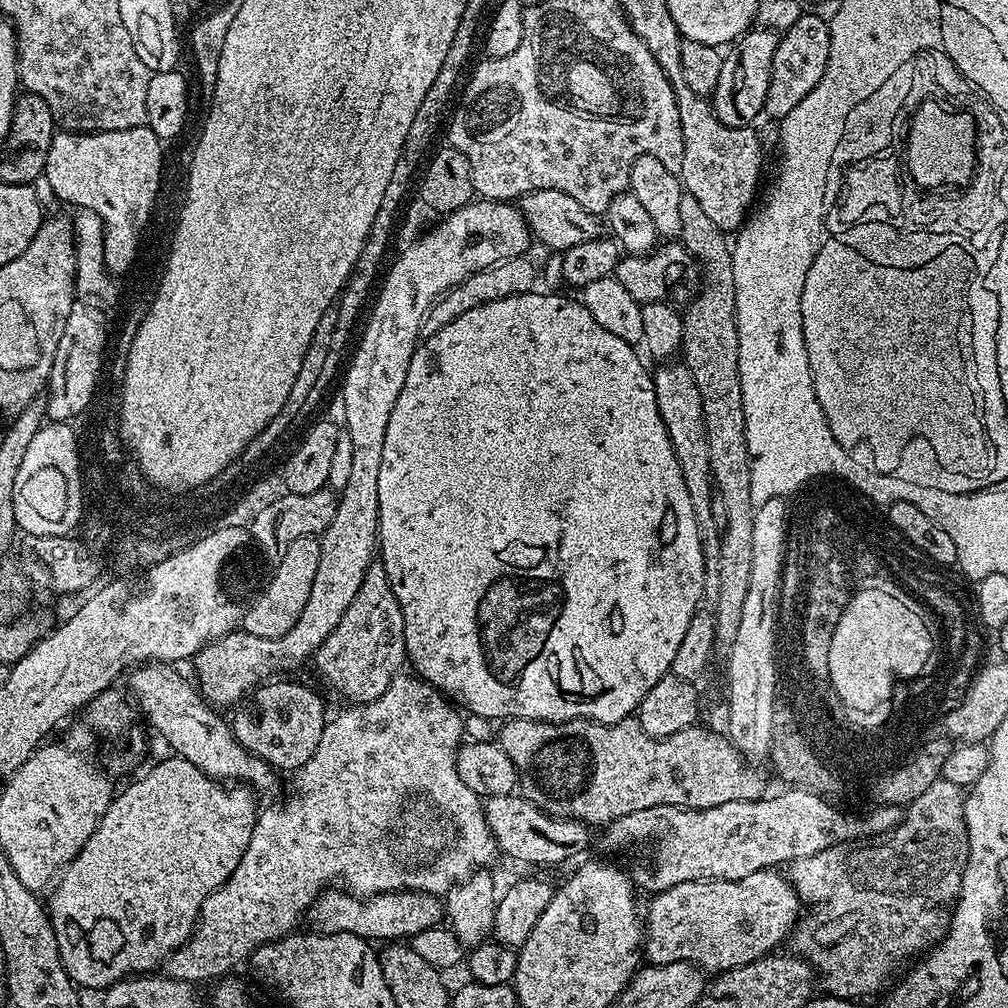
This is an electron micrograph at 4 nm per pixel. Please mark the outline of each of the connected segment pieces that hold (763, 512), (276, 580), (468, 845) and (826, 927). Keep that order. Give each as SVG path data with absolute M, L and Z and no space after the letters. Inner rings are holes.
M774 501L762 502L756 508L754 514L754 531L753 531L753 557L752 568L750 570L750 590L746 593L746 603L742 606L742 623L738 626L738 635L734 638L732 643L732 649L726 654L726 660L728 660L728 729L726 729L726 735L731 740L732 745L740 752L740 755L749 762L760 762L756 760L767 761L769 759L769 752L771 750L771 722L774 720L774 702L776 696L776 671L772 665L776 662L776 633L778 631L778 625L776 623L780 620L780 588L784 584L784 563L785 563L785 548L788 546L788 527L789 520L786 514L786 506L782 506Z
M317 537L294 538L294 542L286 546L286 554L282 554L282 558L275 561L273 568L276 569L273 570L268 585L260 593L257 591L254 599L245 607L243 631L258 638L282 638L282 634L292 629L298 622L302 610L306 610L306 602L314 586L314 574L318 574L319 557L320 542Z
M401 674L395 676L390 682L390 686L386 690L386 694L382 694L376 700L370 701L368 704L358 704L355 706L348 706L345 712L340 712L336 717L329 719L324 725L322 730L322 738L318 738L318 747L314 750L314 754L310 754L310 762L306 762L302 767L295 773L296 781L292 784L292 793L285 798L281 804L274 804L270 808L266 809L264 812L261 811L256 818L256 825L254 826L254 834L250 834L250 846L246 846L246 854L242 854L242 862L238 862L238 870L234 870L234 874L230 874L230 878L222 885L220 888L215 888L215 890L207 896L207 898L202 902L200 907L200 919L196 925L195 930L192 932L192 937L187 940L184 945L178 950L174 950L168 959L164 961L162 965L163 975L168 976L171 979L181 979L182 982L188 982L195 986L200 986L203 980L212 980L211 982L217 981L219 978L224 978L229 975L228 972L231 970L235 964L240 964L249 959L252 955L252 951L258 946L267 944L270 940L281 940L282 937L289 935L297 927L295 926L299 920L307 913L308 908L311 904L316 901L316 897L320 895L321 892L325 891L333 882L340 882L336 880L344 880L343 887L347 891L351 892L353 896L366 897L366 896L376 896L379 892L428 892L432 896L443 897L446 892L448 892L453 885L457 882L465 881L468 876L471 875L476 869L487 869L490 862L495 856L498 856L498 849L496 846L496 839L492 837L492 831L490 826L486 822L484 817L484 805L482 803L481 797L474 794L474 790L470 790L470 786L466 786L466 782L462 782L462 778L458 778L458 770L456 769L456 750L460 747L462 743L462 733L465 731L465 721L462 719L461 713L457 711L455 707L446 699L444 693L439 692L437 688L432 687L427 680L420 679L419 675L411 674L412 676L407 676L407 674Z
M942 778L926 790L926 794L918 794L914 802L907 805L903 813L900 824L897 828L892 829L883 838L873 839L871 842L860 842L853 846L851 843L834 844L821 853L814 854L812 857L804 857L801 860L795 860L787 869L786 875L792 889L800 895L801 901L808 904L812 909L805 911L801 915L791 937L790 944L793 944L795 955L801 960L808 961L812 966L812 971L818 977L820 984L825 993L830 996L837 996L843 1000L859 1001L859 996L872 996L884 983L889 983L888 975L891 974L892 968L899 964L907 965L917 958L923 957L925 953L936 947L943 940L948 932L948 927L952 921L952 909L956 906L956 901L960 898L960 887L962 886L962 876L966 870L968 861L968 835L966 834L966 818L964 817L964 798L965 793L954 782L946 782Z

